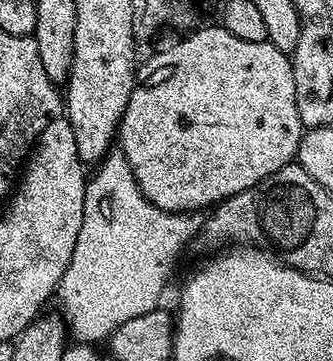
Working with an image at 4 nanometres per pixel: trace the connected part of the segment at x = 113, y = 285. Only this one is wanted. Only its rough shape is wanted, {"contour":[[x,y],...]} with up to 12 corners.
{"contour":[[113,149],[58,288],[73,340],[161,306],[201,211],[163,211]]}

